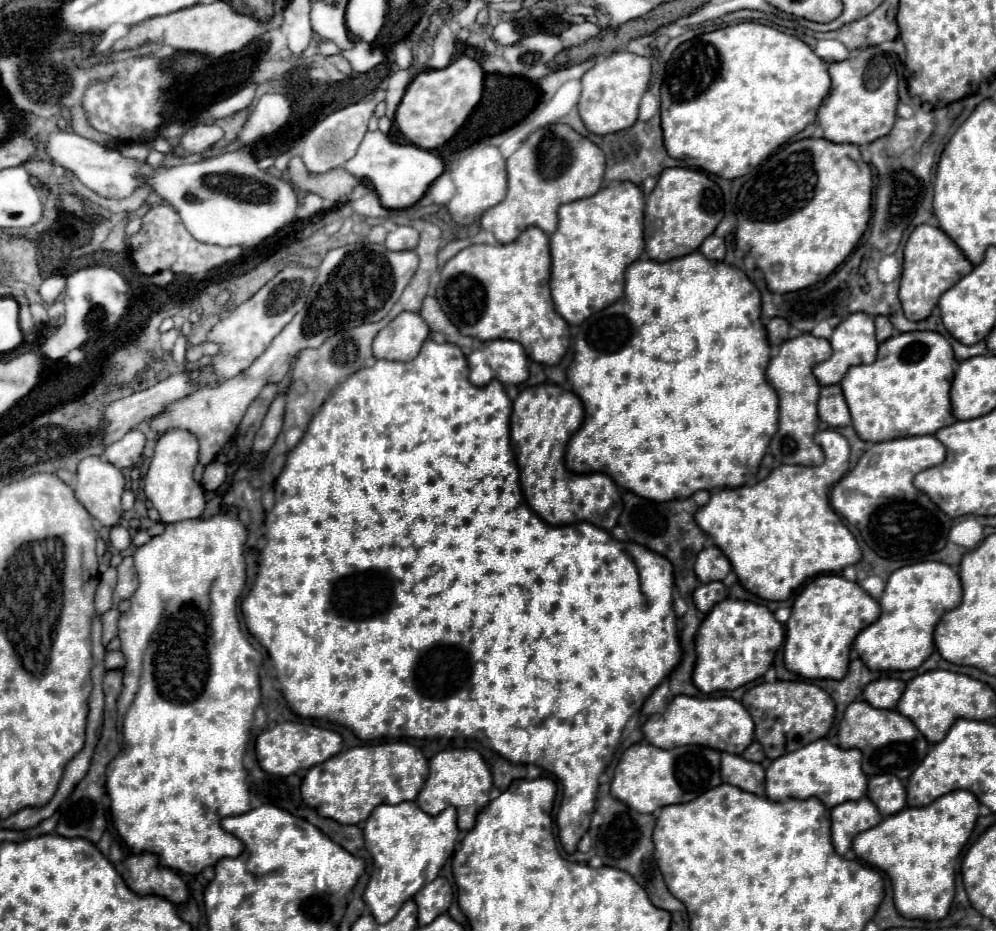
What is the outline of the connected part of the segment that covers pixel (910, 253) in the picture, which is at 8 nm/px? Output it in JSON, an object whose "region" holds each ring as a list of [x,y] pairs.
{"region":[[[918,225],[910,233],[904,247],[904,271],[902,271],[900,293],[898,293],[904,315],[910,321],[926,319],[936,307],[940,295],[970,271],[972,271],[972,263],[962,255],[956,243],[942,229],[932,225]]]}

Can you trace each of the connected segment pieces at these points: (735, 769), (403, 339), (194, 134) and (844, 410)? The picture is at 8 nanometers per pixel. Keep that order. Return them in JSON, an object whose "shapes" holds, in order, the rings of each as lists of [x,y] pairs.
{"shapes":[[[[722,753],[720,775],[724,783],[736,785],[742,791],[748,791],[760,797],[764,795],[764,769],[758,763],[750,763],[740,755]]],[[[404,311],[376,335],[372,343],[374,357],[388,361],[412,361],[420,353],[428,335],[430,329],[426,321],[418,313]]],[[[216,123],[214,125],[194,125],[180,139],[180,145],[176,145],[174,155],[176,157],[186,157],[186,155],[192,155],[192,153],[202,153],[202,151],[210,149],[222,137],[224,137],[224,131]]],[[[828,385],[828,387],[820,389],[818,417],[820,417],[820,421],[828,423],[830,427],[850,425],[850,411],[844,401],[840,385]]]]}

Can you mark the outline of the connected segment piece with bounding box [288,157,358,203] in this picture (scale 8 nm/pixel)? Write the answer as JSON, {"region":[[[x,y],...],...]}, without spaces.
{"region":[[[292,157],[288,163],[288,177],[290,183],[308,193],[316,193],[322,199],[328,199],[332,203],[340,201],[342,197],[348,197],[352,189],[358,185],[358,179],[352,177],[346,169],[338,167],[328,173],[310,173],[300,157]]]}

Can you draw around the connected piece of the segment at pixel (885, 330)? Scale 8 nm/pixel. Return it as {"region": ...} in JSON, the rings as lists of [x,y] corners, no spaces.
{"region":[[[876,317],[874,323],[876,323],[876,341],[878,343],[882,343],[888,337],[894,335],[894,327],[892,327],[892,323],[890,323],[888,317]]]}

